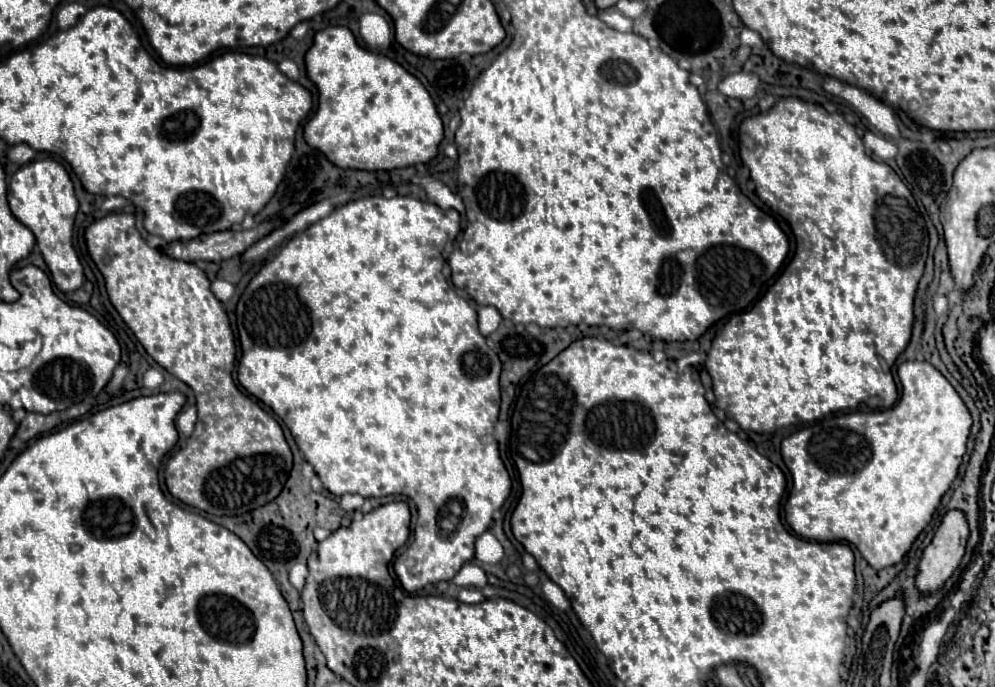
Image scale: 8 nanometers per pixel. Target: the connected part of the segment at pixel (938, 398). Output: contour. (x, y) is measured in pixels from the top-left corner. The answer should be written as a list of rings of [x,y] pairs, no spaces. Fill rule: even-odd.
[[[907,361],[903,365],[899,365],[897,375],[901,379],[903,385],[903,395],[899,399],[899,403],[891,409],[885,411],[855,411],[855,413],[843,413],[843,415],[831,415],[825,417],[825,421],[817,421],[793,435],[789,435],[787,439],[783,439],[781,443],[781,455],[783,461],[787,465],[787,469],[791,471],[793,477],[793,489],[791,495],[787,499],[787,507],[785,507],[785,519],[789,523],[789,527],[803,539],[811,539],[811,541],[819,541],[819,543],[835,543],[835,541],[847,541],[851,545],[855,545],[861,555],[865,557],[865,561],[875,567],[875,569],[883,569],[883,567],[891,567],[895,563],[899,563],[903,559],[903,555],[909,551],[909,547],[913,545],[913,541],[917,539],[917,535],[925,529],[925,525],[931,521],[935,509],[941,503],[941,497],[945,495],[945,491],[949,489],[949,485],[953,483],[953,479],[957,477],[959,465],[963,461],[963,455],[967,451],[967,437],[973,425],[971,413],[967,409],[967,405],[963,403],[963,399],[959,397],[959,393],[955,391],[955,387],[927,361]]]

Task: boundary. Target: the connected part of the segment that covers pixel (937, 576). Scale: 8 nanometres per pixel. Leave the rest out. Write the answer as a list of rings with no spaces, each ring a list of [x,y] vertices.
[[[949,511],[939,529],[933,535],[933,541],[929,543],[929,547],[925,547],[919,565],[917,565],[917,575],[915,575],[915,587],[919,591],[919,595],[933,595],[937,593],[943,583],[953,575],[953,571],[959,567],[963,553],[965,553],[965,543],[969,537],[969,529],[967,529],[967,521],[965,515],[961,511]]]

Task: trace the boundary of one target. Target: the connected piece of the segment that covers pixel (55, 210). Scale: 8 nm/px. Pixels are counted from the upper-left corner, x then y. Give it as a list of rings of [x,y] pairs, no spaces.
[[[35,159],[11,177],[7,199],[13,215],[33,231],[43,259],[51,271],[53,283],[63,293],[79,289],[83,285],[83,265],[73,249],[73,223],[79,201],[67,169],[53,159]]]

